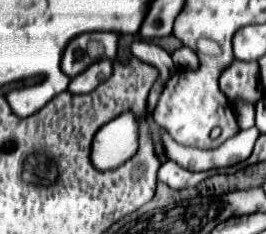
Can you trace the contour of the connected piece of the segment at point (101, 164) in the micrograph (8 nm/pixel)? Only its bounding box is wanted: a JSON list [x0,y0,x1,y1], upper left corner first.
[92,113,138,169]

